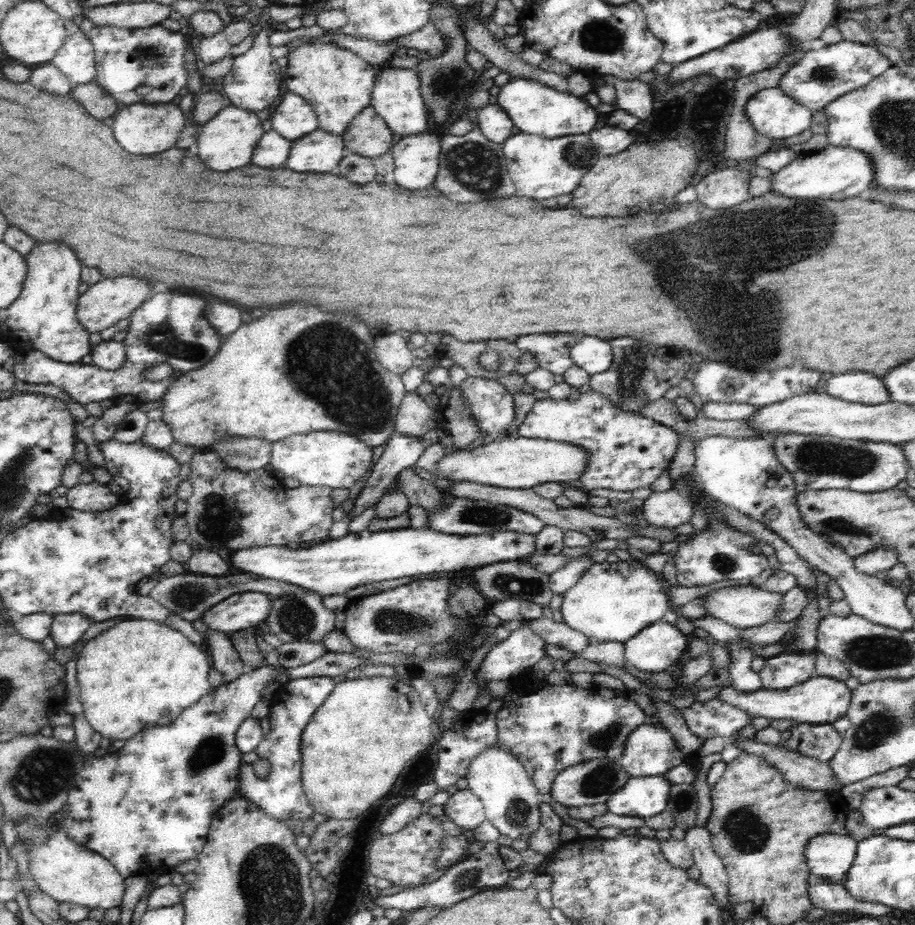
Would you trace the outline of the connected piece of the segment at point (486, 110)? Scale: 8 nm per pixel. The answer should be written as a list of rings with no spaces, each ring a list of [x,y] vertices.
[[[488,104],[477,110],[478,124],[484,136],[496,144],[512,136],[514,124],[499,104]]]

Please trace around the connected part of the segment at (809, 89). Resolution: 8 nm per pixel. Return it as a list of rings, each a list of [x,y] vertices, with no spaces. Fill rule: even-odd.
[[[842,40],[838,44],[826,45],[821,50],[810,50],[804,53],[780,78],[778,86],[801,106],[812,112],[822,111],[832,100],[840,98],[840,95],[846,94],[846,91],[872,82],[891,66],[888,58],[875,46]]]

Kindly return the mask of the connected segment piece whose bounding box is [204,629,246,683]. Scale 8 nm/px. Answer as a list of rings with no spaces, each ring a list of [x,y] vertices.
[[[208,629],[204,646],[210,655],[212,666],[220,672],[224,683],[236,680],[246,672],[246,666],[234,649],[229,633]]]

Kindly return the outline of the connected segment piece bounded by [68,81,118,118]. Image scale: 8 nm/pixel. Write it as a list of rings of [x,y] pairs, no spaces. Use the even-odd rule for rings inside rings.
[[[95,81],[73,87],[68,96],[80,102],[94,118],[114,116],[118,108],[118,102]]]

